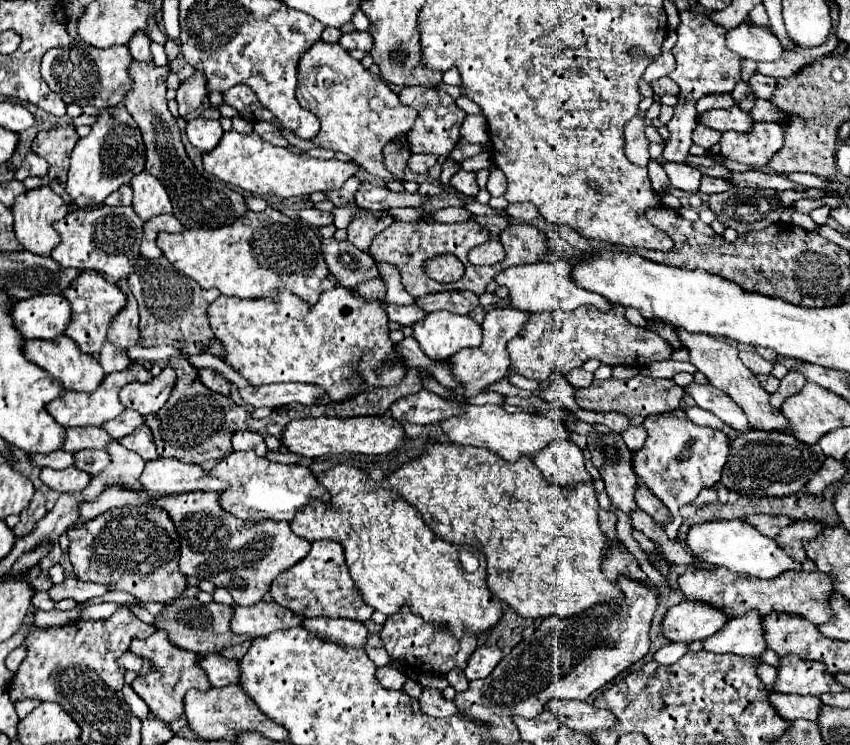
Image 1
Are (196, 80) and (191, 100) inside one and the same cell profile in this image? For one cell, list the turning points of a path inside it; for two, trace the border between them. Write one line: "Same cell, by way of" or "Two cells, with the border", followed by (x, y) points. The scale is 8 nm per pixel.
Same cell, by way of (193, 90)

